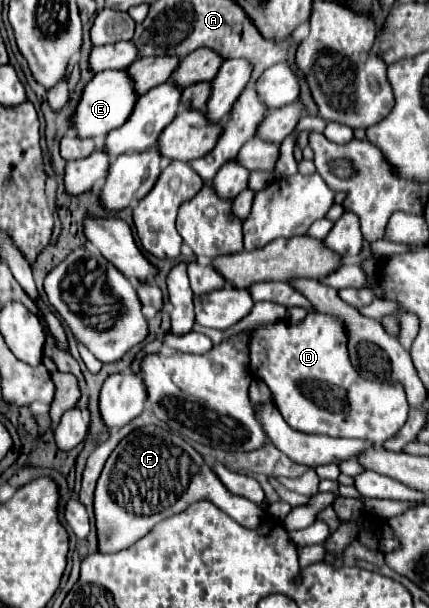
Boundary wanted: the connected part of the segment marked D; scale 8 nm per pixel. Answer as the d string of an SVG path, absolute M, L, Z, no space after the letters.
M307 313L307 319L303 319L301 323L297 325L291 325L287 321L279 321L279 323L273 323L273 325L261 325L253 331L251 339L249 339L249 349L251 349L251 361L249 361L249 369L251 373L265 381L267 387L271 389L273 393L273 401L277 405L277 409L281 407L281 415L283 419L297 431L301 433L317 433L317 431L333 431L333 433L321 433L321 435L329 435L329 437L351 437L351 439L367 439L371 443L385 443L387 439L391 439L399 429L401 425L405 425L407 421L407 413L409 413L409 405L407 405L407 399L405 399L405 391L401 385L387 385L387 383L373 383L373 381L367 381L363 379L351 365L349 361L349 355L347 355L347 337L345 337L345 329L343 325L333 319L333 317L327 317L327 315L319 315L319 313Z

